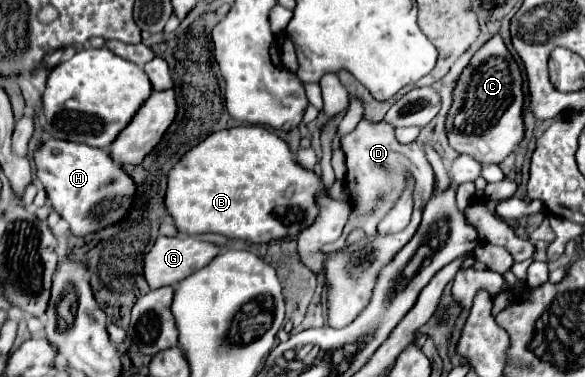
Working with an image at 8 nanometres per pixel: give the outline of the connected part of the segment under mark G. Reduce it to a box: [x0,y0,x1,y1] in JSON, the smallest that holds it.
[144,236,220,290]

